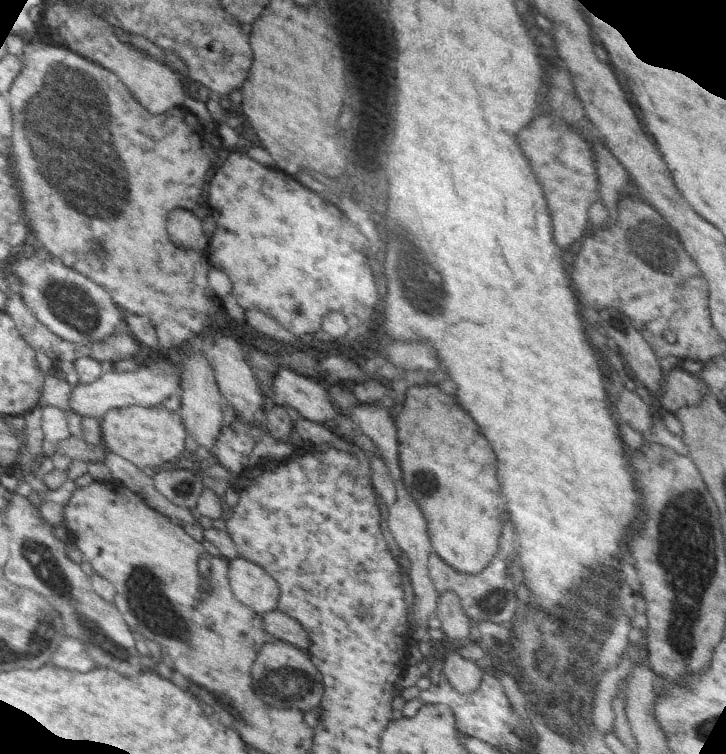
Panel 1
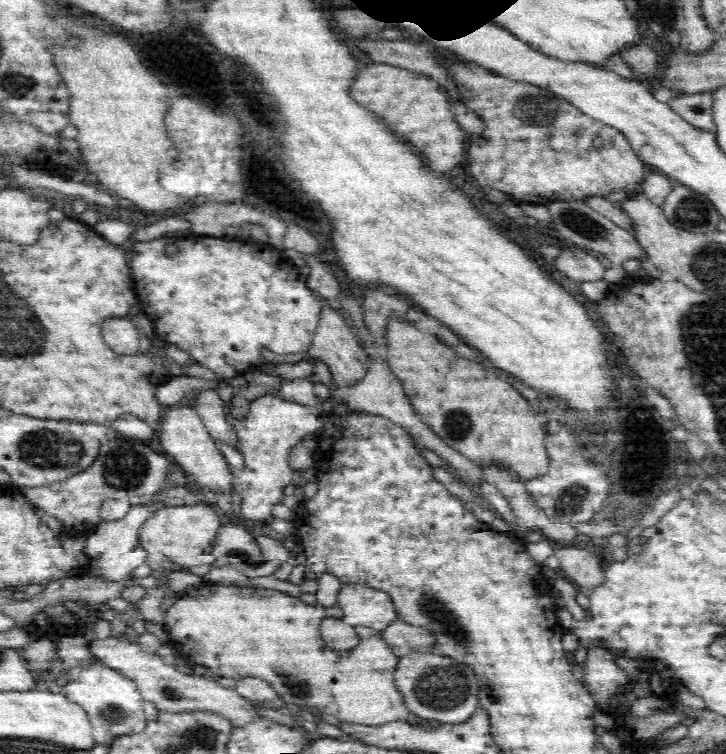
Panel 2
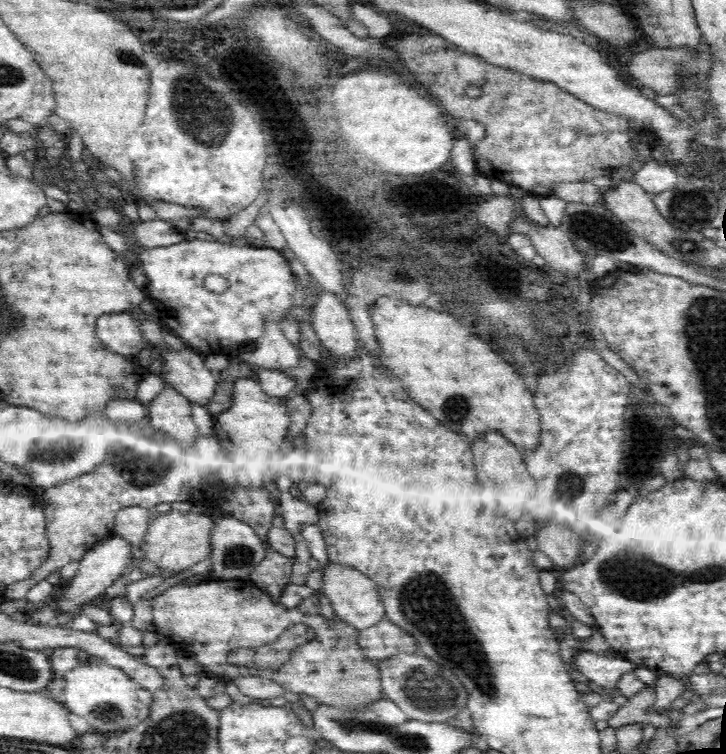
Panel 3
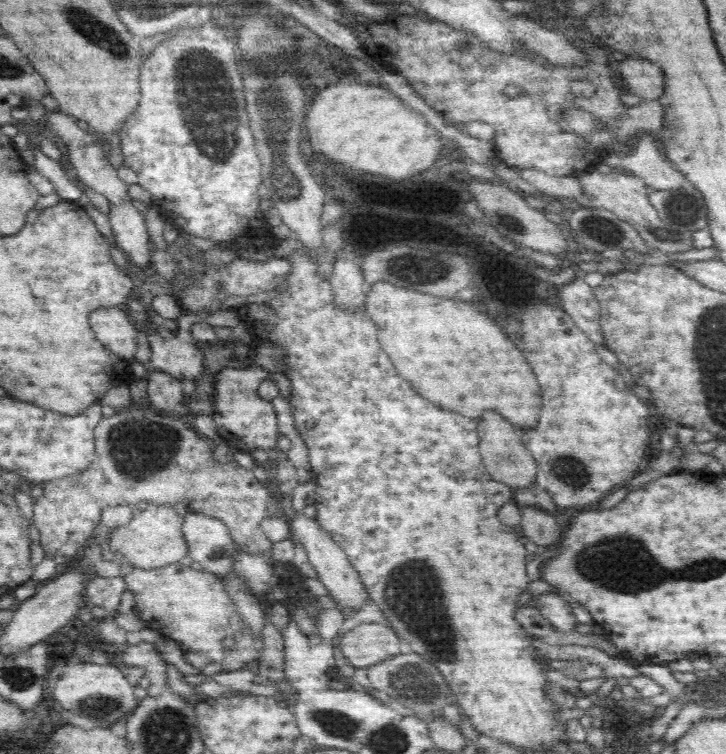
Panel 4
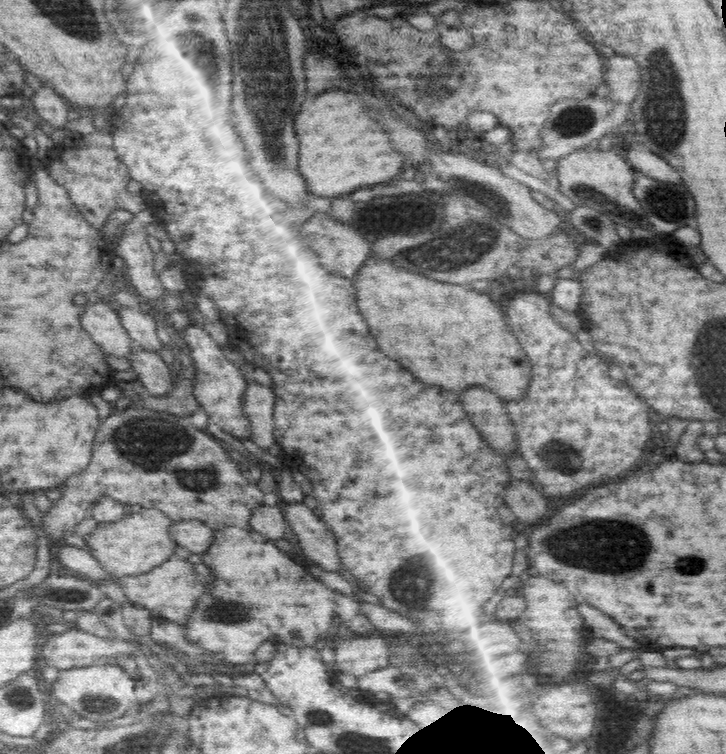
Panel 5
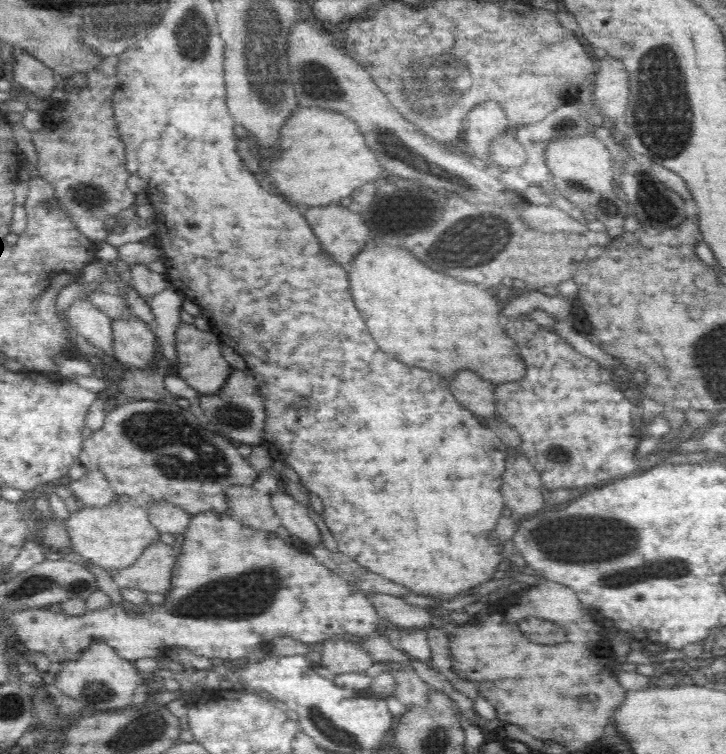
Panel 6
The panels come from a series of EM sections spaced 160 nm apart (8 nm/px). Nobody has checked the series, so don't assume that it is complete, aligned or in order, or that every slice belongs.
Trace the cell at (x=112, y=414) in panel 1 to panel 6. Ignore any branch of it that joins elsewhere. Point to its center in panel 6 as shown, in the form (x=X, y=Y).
(x=114, y=537)

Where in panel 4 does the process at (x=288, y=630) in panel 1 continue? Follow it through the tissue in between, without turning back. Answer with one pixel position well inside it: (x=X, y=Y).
(x=367, y=645)

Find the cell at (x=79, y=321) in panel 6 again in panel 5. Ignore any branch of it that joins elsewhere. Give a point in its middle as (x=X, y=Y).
(x=101, y=322)

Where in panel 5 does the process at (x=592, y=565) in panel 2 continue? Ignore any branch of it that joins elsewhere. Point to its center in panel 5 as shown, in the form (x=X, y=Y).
(x=530, y=504)

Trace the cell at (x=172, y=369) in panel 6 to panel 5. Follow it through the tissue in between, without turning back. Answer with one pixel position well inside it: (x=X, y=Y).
(x=219, y=388)

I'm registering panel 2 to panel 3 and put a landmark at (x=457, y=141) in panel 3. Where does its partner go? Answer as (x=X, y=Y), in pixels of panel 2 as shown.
(x=455, y=142)

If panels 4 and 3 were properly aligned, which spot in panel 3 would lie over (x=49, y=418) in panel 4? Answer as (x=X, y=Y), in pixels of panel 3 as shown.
(x=42, y=420)

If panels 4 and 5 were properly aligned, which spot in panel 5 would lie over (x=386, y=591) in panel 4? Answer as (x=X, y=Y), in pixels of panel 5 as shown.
(x=388, y=596)

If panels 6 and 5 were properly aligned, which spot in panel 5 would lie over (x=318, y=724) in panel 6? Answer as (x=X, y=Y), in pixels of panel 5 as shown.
(x=320, y=729)

